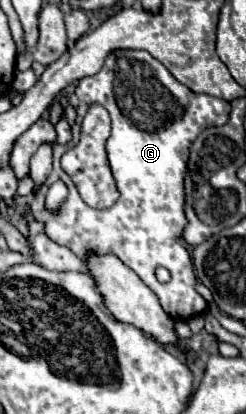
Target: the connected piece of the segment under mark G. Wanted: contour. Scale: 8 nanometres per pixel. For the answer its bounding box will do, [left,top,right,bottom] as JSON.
[32,50,230,320]

